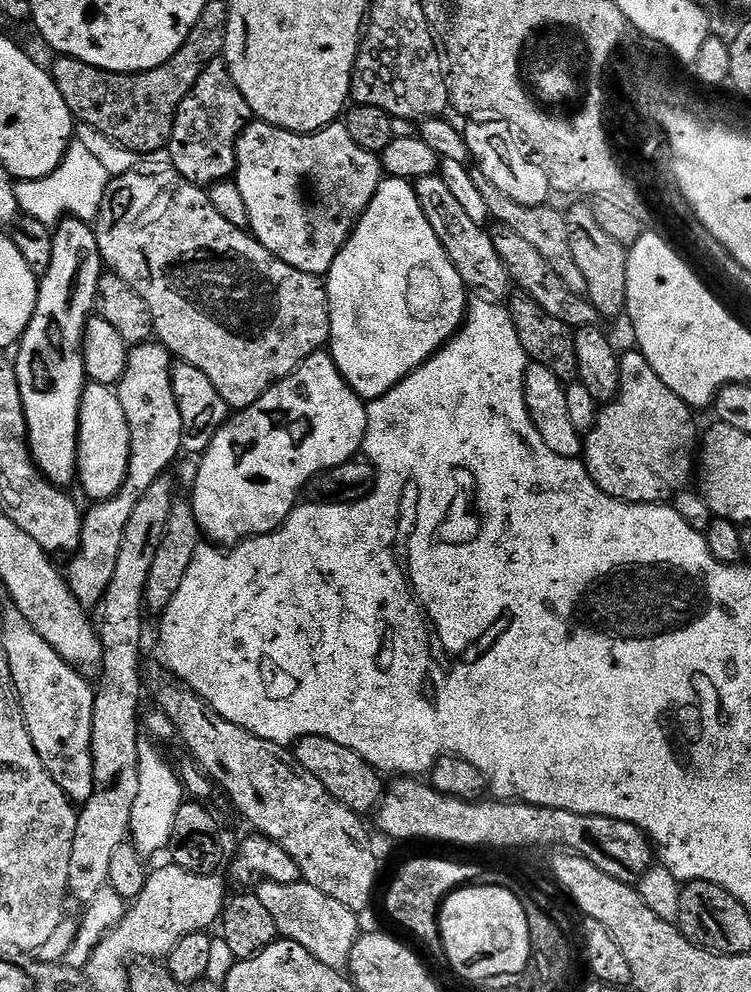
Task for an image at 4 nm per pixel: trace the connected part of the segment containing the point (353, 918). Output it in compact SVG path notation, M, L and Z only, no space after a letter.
M265 880L255 886L254 894L258 902L262 902L266 911L274 917L274 926L283 939L298 942L302 950L310 950L310 954L314 954L322 966L347 969L350 950L354 950L354 942L362 934L361 917L357 913L342 906L342 902L334 902L330 894L322 894L322 890L303 882L275 884Z

